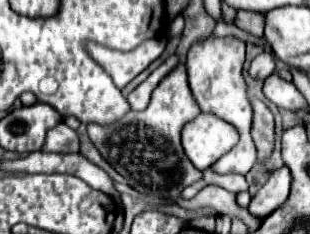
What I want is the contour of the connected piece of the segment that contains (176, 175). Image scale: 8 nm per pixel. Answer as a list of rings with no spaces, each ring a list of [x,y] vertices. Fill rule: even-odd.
[[[181,61],[153,91],[147,109],[129,111],[119,119],[119,123],[111,123],[107,127],[99,127],[99,123],[89,123],[87,133],[99,153],[111,163],[111,167],[127,179],[127,183],[149,197],[165,197],[171,201],[185,201],[181,197],[181,189],[199,181],[201,173],[193,167],[181,147],[181,129],[187,121],[195,119],[201,113],[197,101],[189,93],[187,83],[187,67]]]

